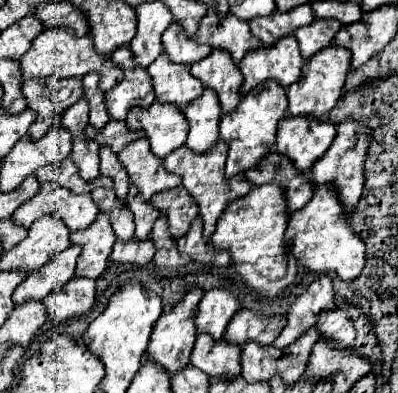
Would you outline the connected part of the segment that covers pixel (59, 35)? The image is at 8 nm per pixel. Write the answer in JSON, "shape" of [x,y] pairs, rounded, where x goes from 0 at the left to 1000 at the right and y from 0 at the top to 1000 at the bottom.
{"shape":[[[128,71],[108,76],[78,112],[78,122],[58,137],[53,148],[53,188],[58,204],[83,204],[83,198],[118,198],[118,193],[148,193],[148,198],[209,198],[214,188],[239,183],[249,188],[249,229],[274,234],[304,209],[304,183],[284,173],[279,148],[269,142],[244,142],[234,132],[234,107],[224,92],[183,92],[173,71]]]}

